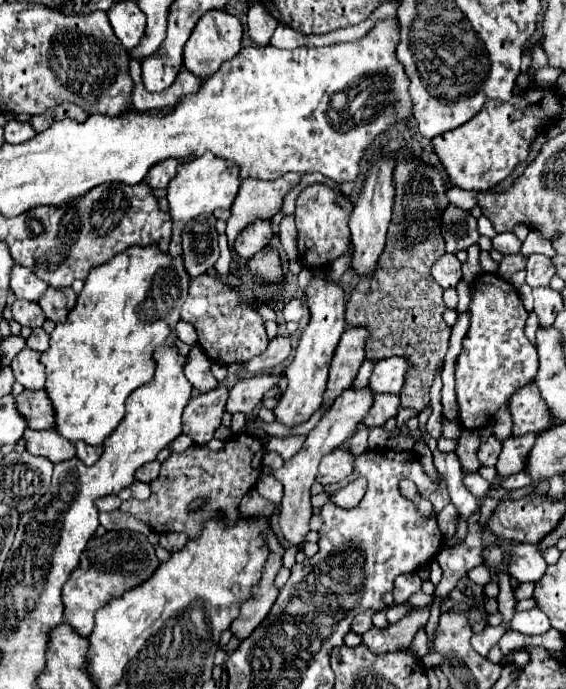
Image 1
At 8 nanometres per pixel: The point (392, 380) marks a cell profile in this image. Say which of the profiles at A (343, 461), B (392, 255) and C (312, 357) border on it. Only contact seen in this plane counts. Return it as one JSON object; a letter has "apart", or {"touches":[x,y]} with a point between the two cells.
{"A":"apart","B":{"touches":[406,370]},"C":"apart"}

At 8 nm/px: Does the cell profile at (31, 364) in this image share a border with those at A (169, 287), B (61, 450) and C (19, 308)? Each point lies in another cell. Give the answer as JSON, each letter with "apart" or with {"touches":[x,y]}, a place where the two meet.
{"A":{"touches":[44,370]},"B":"apart","C":"apart"}

